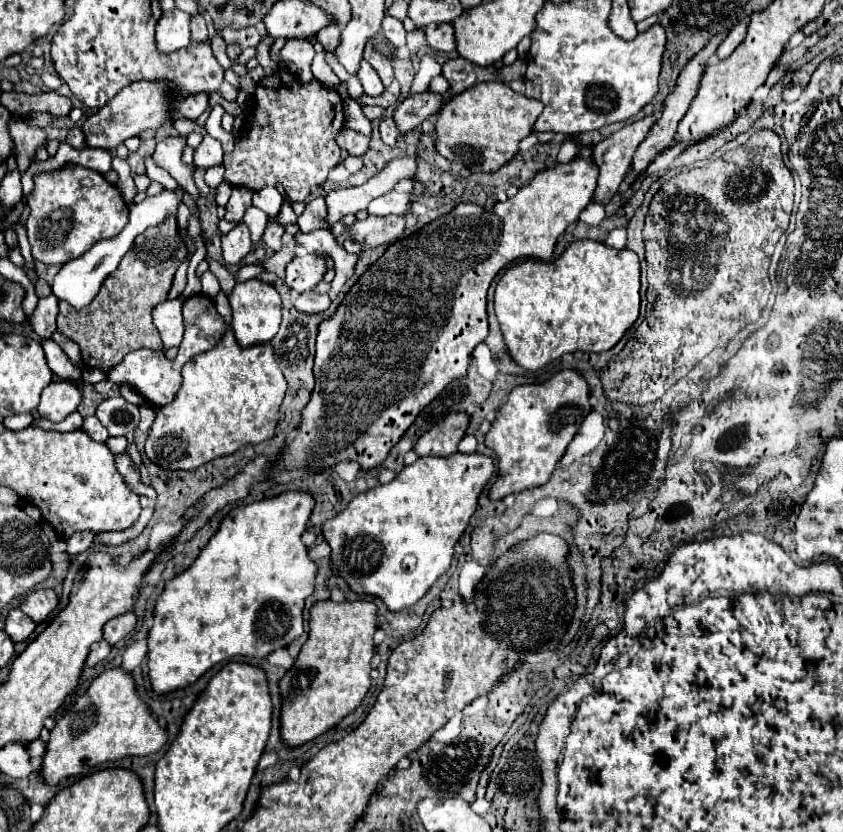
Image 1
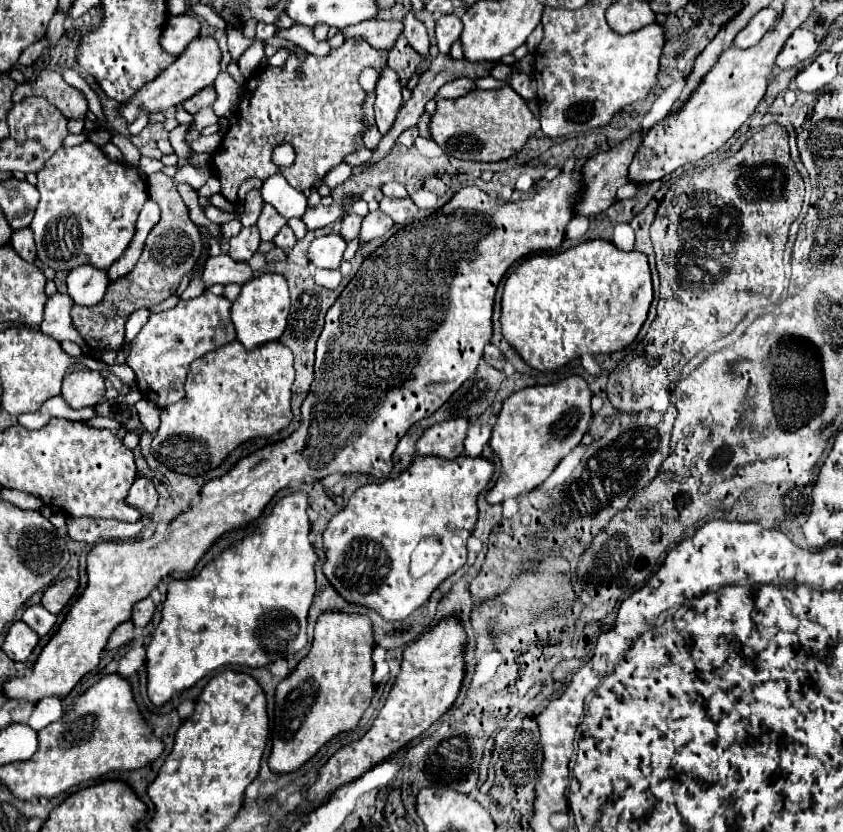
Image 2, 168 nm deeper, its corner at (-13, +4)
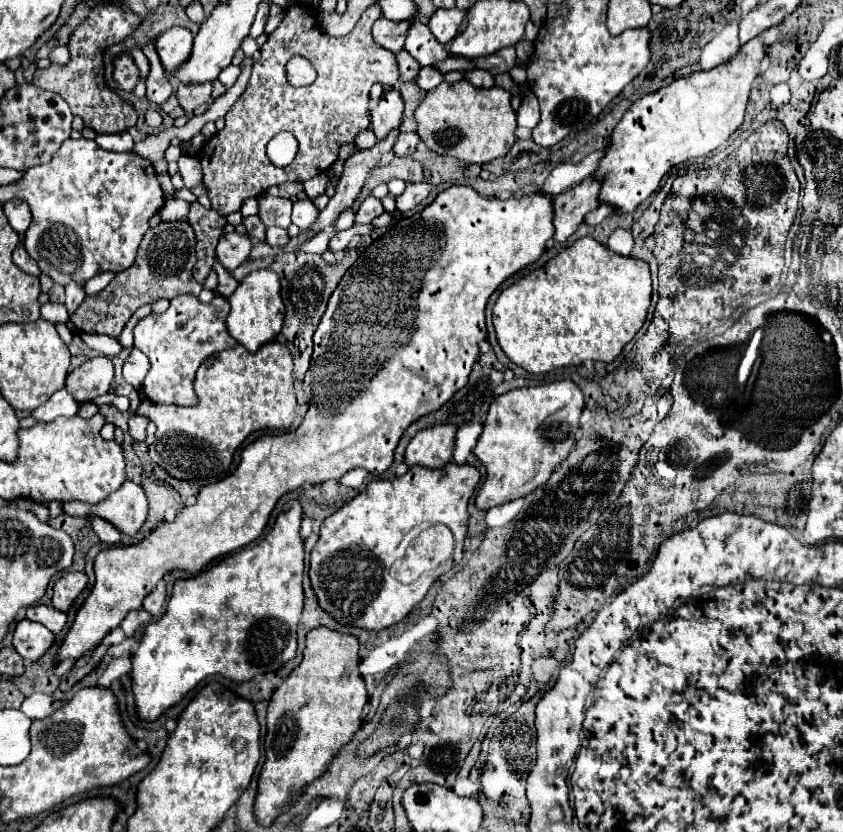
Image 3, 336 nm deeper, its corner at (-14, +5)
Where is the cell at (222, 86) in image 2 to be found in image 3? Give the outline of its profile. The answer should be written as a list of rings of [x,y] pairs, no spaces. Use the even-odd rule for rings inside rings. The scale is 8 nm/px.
[[[228,65],[228,67],[218,75],[218,81],[220,81],[226,89],[230,89],[230,87],[234,85],[234,81],[236,81],[238,75],[240,75],[240,67],[236,67],[236,65]]]

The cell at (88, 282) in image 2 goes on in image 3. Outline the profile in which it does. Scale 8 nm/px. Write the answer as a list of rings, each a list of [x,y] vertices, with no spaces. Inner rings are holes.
[[[68,283],[68,287],[66,287],[66,301],[64,303],[66,303],[70,315],[84,301],[84,297],[86,297],[86,293],[84,293],[84,285],[82,283]]]

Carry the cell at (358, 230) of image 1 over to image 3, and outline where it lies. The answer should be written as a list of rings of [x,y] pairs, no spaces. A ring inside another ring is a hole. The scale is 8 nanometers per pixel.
[[[414,183],[414,185],[406,185],[404,193],[396,197],[396,211],[400,211],[402,215],[406,215],[408,211],[416,211],[422,201],[428,197],[430,193],[430,185],[428,183]]]

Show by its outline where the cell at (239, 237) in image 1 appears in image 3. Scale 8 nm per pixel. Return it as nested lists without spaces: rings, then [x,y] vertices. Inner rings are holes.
[[[234,231],[220,237],[220,243],[216,247],[216,257],[228,271],[234,271],[248,259],[250,249],[252,249],[252,239],[248,235],[240,235]]]

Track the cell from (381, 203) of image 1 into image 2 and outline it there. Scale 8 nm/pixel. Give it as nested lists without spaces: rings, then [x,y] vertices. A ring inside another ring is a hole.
[[[387,182],[387,184],[383,184],[383,194],[385,196],[389,196],[389,198],[403,198],[403,196],[407,196],[407,190],[403,188],[403,184],[399,184],[399,182]]]

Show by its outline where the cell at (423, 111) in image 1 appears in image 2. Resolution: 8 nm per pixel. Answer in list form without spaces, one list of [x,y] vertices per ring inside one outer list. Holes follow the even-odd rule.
[[[463,76],[463,78],[455,78],[455,80],[451,80],[451,82],[447,82],[445,86],[439,88],[435,100],[441,100],[441,98],[451,98],[451,100],[455,100],[455,98],[459,98],[459,96],[463,96],[463,94],[475,90],[475,88],[477,88],[477,86],[475,86],[475,80],[465,78],[465,76]]]

